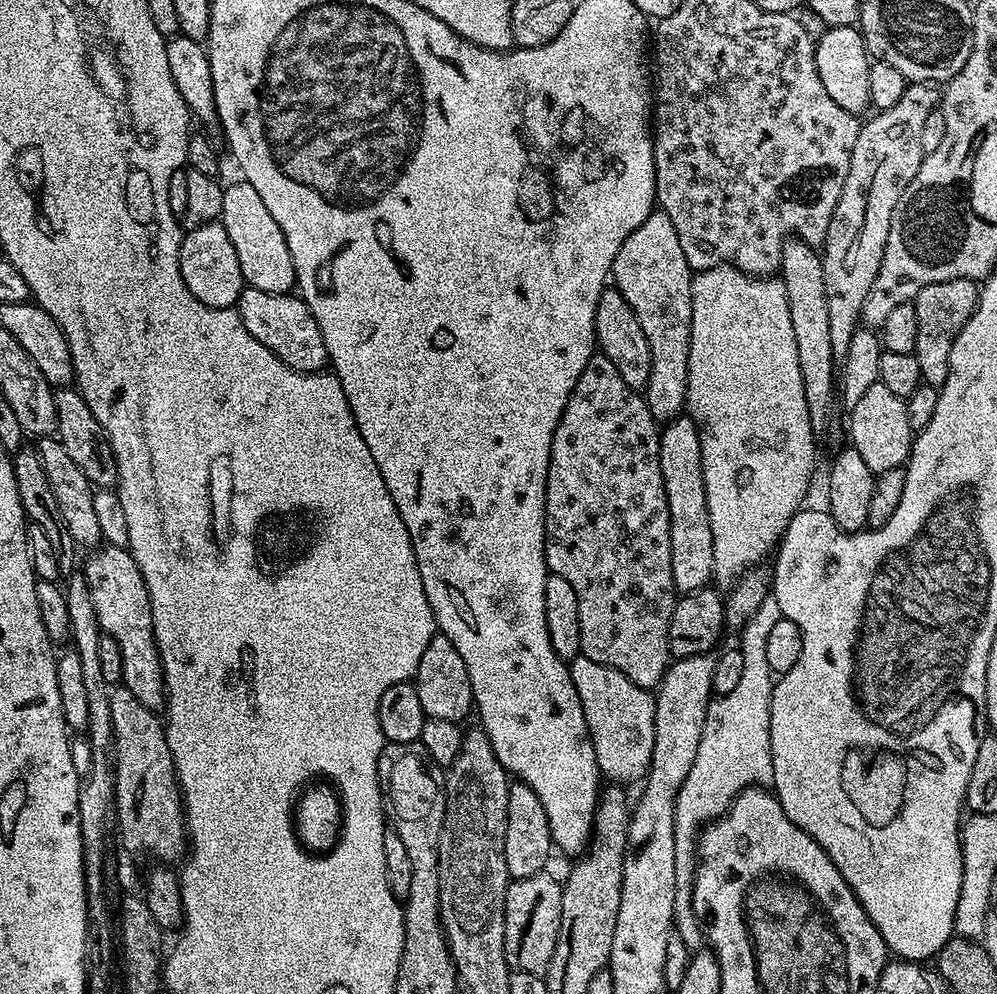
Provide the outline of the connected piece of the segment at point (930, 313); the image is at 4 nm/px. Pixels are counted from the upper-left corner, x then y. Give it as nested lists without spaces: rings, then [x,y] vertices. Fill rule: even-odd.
[[[954,278],[950,282],[934,282],[916,296],[918,342],[915,354],[918,367],[922,370],[923,383],[939,386],[946,382],[946,374],[950,370],[950,350],[954,350],[954,342],[962,326],[970,322],[980,301],[980,290],[981,285],[975,280]]]

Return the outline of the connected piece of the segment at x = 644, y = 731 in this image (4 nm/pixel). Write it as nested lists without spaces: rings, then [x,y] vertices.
[[[582,655],[575,656],[568,669],[586,714],[588,736],[594,746],[601,777],[616,786],[643,781],[654,754],[655,695],[649,689],[630,682],[626,674],[590,662],[590,658]]]

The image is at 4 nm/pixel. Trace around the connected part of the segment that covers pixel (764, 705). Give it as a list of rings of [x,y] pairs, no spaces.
[[[771,598],[764,599],[758,610],[744,623],[739,633],[738,647],[742,654],[742,678],[738,678],[738,686],[725,696],[717,695],[708,705],[706,722],[702,726],[702,742],[698,742],[698,754],[694,754],[694,766],[690,766],[690,774],[686,774],[686,782],[678,790],[678,798],[674,806],[674,862],[680,866],[681,875],[685,879],[685,887],[692,889],[694,865],[698,860],[698,837],[702,826],[719,820],[733,802],[742,793],[757,786],[768,786],[772,782],[772,751],[770,750],[770,702],[772,701],[772,685],[774,674],[770,670],[770,662],[766,662],[766,638],[770,638],[770,630],[774,630],[774,622],[782,617],[778,610],[778,602]]]

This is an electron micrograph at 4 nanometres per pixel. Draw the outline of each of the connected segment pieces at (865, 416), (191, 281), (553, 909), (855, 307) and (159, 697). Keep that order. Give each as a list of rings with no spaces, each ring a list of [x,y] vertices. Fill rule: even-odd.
[[[875,384],[866,390],[866,394],[850,410],[852,416],[848,420],[848,436],[850,446],[858,450],[862,457],[862,462],[870,466],[874,473],[894,470],[895,468],[904,468],[908,462],[908,455],[912,452],[912,442],[914,433],[910,426],[910,418],[906,418],[906,400],[905,397],[893,394],[887,386]]]
[[[219,220],[199,224],[197,228],[188,228],[183,233],[180,242],[180,269],[186,290],[190,290],[198,302],[211,308],[233,307],[239,302],[246,287],[242,278],[242,266],[238,266],[234,242],[230,242],[230,234],[226,234]]]
[[[545,870],[530,878],[512,880],[506,890],[504,953],[509,969],[544,976],[550,966],[550,958],[554,958],[558,926],[562,922],[562,884],[550,873]]]
[[[928,82],[909,83],[895,106],[890,106],[890,110],[885,112],[876,112],[873,120],[865,119],[861,123],[858,142],[854,142],[854,150],[850,154],[850,174],[846,174],[842,198],[838,198],[838,206],[834,206],[834,218],[830,218],[830,230],[826,230],[822,245],[827,313],[830,314],[831,345],[836,358],[843,358],[846,350],[850,350],[850,338],[854,338],[857,328],[861,327],[860,315],[866,306],[866,296],[870,294],[874,280],[878,278],[878,268],[882,266],[894,206],[898,206],[898,198],[902,198],[906,186],[914,182],[914,174],[918,174],[918,166],[922,166],[924,161],[922,125],[931,112],[937,111],[942,100],[941,93],[932,88],[935,87]]]
[[[105,543],[91,554],[93,556],[82,565],[82,571],[92,591],[101,633],[114,638],[114,642],[118,642],[118,650],[122,650],[123,687],[128,688],[130,694],[142,702],[142,706],[153,710],[163,709],[166,704],[164,671],[156,649],[150,594],[146,590],[142,570],[127,547],[119,548]]]

